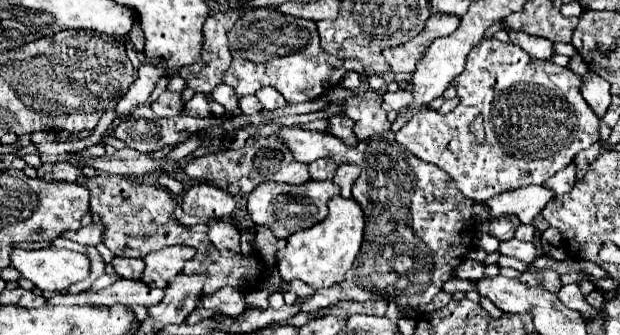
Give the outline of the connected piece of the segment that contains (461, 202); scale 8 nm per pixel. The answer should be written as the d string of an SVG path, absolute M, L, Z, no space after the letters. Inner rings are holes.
M282 128L270 136L282 140L296 160L310 164L318 158L332 158L336 164L358 164L362 174L360 186L354 184L354 200L364 212L364 240L344 282L332 288L320 288L314 296L304 298L300 312L316 312L338 300L392 300L398 306L428 304L452 276L452 268L464 262L474 248L472 238L476 226L472 218L474 202L460 196L452 178L434 164L418 160L404 146L392 140L392 132L384 132L370 140L348 148L342 140L326 132L302 128ZM384 274L392 274L394 282L386 282Z

